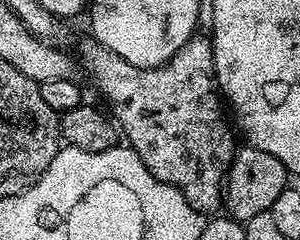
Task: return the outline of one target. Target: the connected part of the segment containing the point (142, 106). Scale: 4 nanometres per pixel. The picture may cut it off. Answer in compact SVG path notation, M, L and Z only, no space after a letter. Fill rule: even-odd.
M192 37L172 60L155 70L136 68L96 41L89 45L82 62L95 88L110 101L113 121L124 131L130 149L144 160L148 172L156 180L172 184L194 210L207 212L221 207L236 143L223 99L216 93L213 41Z

